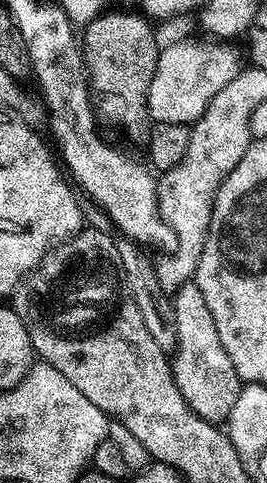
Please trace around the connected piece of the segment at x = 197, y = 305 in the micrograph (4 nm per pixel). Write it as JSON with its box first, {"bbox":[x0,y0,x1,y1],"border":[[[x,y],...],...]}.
{"bbox":[170,282,242,425],"border":[[[195,282],[185,283],[188,284],[176,291],[172,311],[170,307],[170,318],[175,328],[174,352],[176,351],[176,356],[172,355],[170,359],[172,381],[184,406],[189,407],[199,419],[220,425],[227,420],[230,409],[234,407],[242,380],[236,376],[236,370],[230,365],[230,359],[218,341],[214,319],[210,317],[210,311],[206,309]]]}

